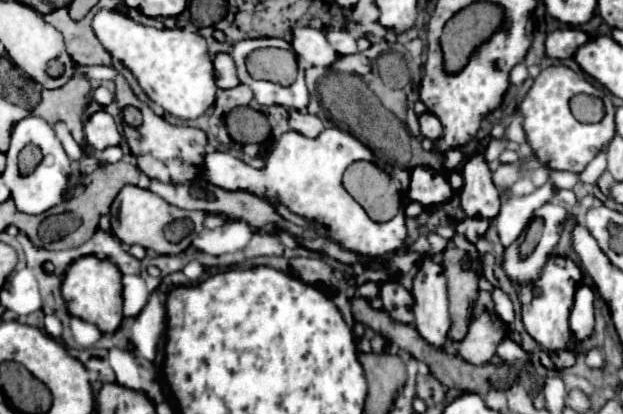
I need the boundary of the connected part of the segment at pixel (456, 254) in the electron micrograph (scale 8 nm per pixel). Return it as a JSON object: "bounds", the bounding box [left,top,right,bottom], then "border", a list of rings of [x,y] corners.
{"bounds":[444,246,480,340],"border":[[[448,246],[444,250],[444,276],[448,280],[448,300],[450,300],[450,338],[464,340],[470,324],[470,306],[478,296],[478,280],[480,274],[474,270],[462,270],[464,252]]]}

